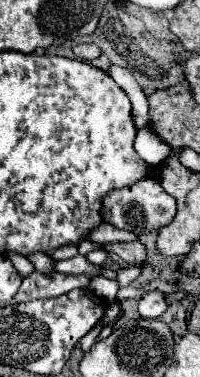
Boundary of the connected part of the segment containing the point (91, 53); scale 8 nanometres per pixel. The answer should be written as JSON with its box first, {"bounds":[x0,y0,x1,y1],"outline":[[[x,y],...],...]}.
{"bounds":[73,43,100,62],"outline":[[[93,43],[79,44],[73,48],[73,52],[78,59],[84,62],[90,62],[100,56],[100,48]]]}

